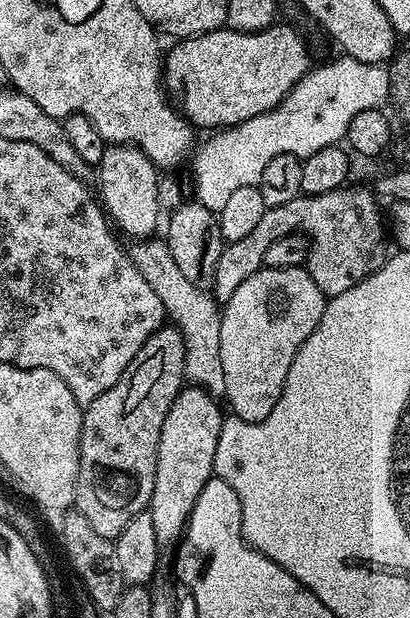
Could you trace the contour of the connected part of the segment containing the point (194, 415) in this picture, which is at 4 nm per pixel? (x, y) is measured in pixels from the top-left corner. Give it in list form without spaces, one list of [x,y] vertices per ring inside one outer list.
[[[185,386],[175,398],[171,410],[167,410],[167,418],[163,418],[155,486],[147,509],[155,526],[158,545],[172,545],[182,539],[195,498],[199,496],[199,490],[209,481],[209,477],[214,475],[215,446],[219,442],[223,419],[223,413],[217,404],[218,401],[202,387]]]

